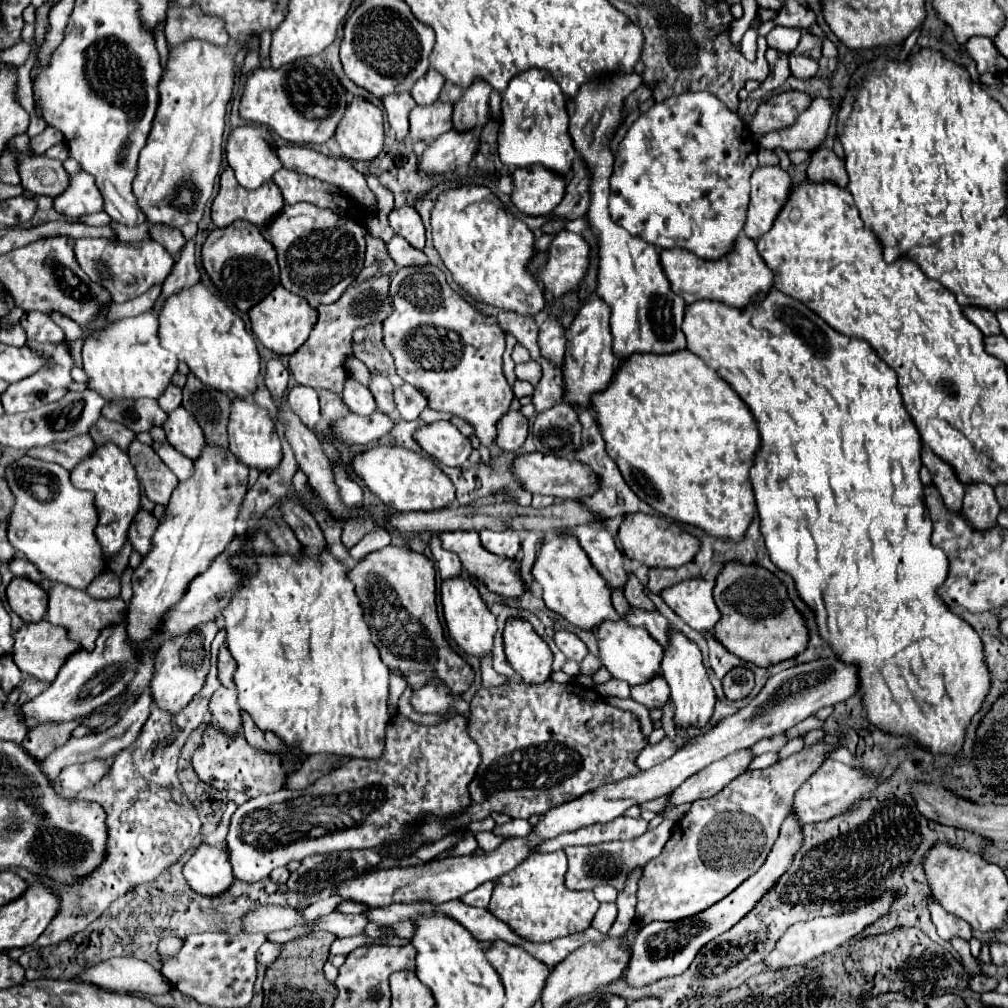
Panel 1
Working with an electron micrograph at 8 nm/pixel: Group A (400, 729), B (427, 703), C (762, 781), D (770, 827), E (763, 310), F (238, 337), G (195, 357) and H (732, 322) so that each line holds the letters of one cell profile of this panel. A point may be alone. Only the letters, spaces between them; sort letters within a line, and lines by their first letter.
A
B
C D
E H
F G

